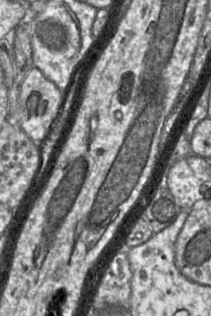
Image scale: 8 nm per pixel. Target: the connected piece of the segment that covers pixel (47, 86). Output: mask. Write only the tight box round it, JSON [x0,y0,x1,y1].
[20,66,63,143]

